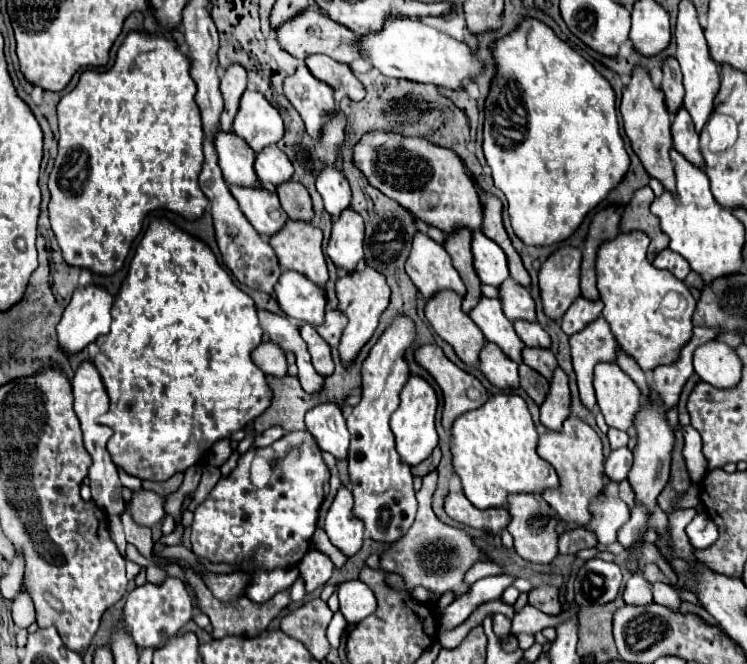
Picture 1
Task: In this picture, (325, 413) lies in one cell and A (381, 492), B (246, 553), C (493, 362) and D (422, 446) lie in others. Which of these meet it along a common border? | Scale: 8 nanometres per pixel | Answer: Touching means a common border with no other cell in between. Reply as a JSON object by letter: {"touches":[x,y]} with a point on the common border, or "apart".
{"A":{"touches":[349,434]},"B":{"touches":[314,439]},"C":"apart","D":"apart"}

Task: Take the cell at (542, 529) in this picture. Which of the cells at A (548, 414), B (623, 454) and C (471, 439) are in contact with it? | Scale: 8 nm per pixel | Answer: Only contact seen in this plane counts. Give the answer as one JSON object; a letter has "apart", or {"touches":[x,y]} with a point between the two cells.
{"A":"apart","B":"apart","C":{"touches":[521,493]}}

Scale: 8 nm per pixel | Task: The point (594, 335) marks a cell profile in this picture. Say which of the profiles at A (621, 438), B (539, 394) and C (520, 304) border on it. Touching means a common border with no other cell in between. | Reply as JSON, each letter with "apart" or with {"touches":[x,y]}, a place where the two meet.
{"A":"apart","B":"apart","C":"apart"}

